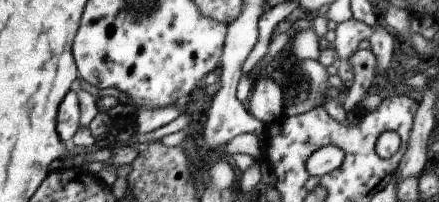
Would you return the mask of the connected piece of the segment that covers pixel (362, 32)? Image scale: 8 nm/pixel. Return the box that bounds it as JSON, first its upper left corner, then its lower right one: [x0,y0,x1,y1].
[334,18,373,83]

